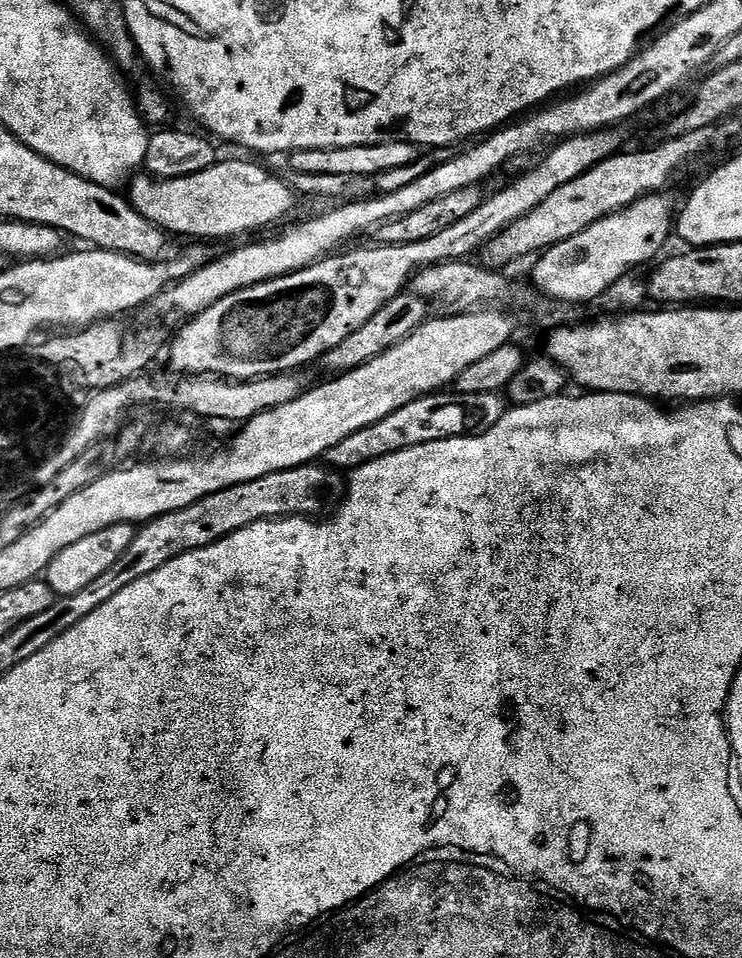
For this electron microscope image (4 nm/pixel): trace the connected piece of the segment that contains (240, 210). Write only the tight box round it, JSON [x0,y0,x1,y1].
[126,162,298,242]

